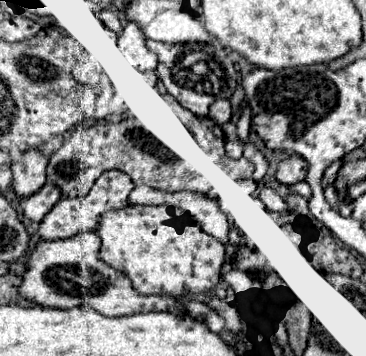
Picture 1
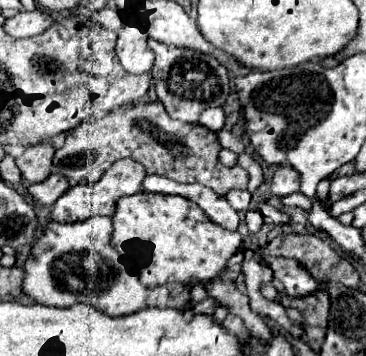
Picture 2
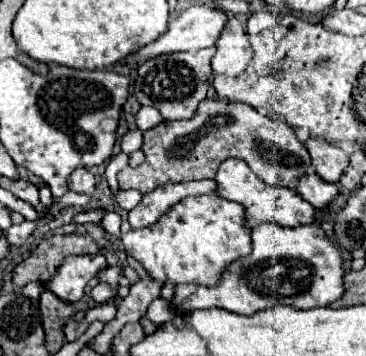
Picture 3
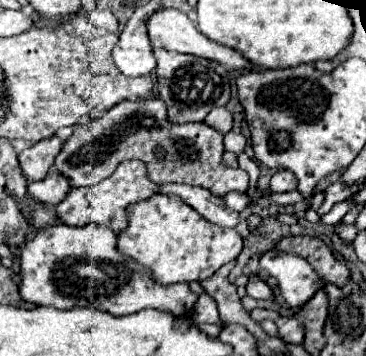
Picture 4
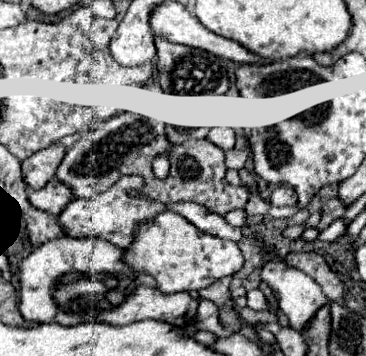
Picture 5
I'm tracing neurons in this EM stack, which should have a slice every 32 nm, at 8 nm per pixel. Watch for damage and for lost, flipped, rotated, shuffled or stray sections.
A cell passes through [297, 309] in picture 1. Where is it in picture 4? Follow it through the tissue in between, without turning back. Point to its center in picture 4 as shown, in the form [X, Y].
[313, 316]

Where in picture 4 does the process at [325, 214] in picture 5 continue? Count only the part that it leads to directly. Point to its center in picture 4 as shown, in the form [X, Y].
[338, 192]

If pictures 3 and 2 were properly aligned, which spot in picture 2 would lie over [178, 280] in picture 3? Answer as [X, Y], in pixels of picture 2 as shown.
[187, 276]

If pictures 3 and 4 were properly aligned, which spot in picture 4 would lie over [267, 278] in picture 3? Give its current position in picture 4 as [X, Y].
[98, 278]

